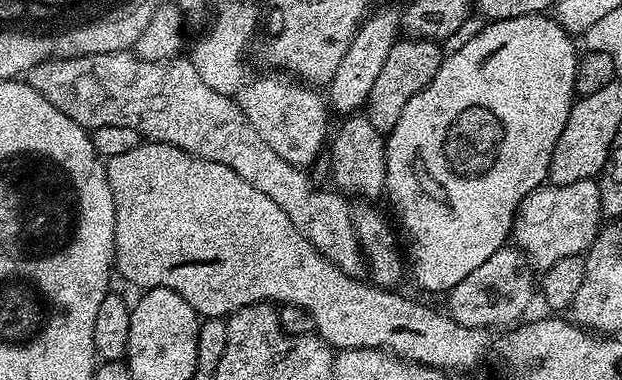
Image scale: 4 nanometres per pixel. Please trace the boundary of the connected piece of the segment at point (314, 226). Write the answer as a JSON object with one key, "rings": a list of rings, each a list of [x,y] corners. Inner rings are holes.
{"rings":[[[114,51],[104,55],[82,55],[81,57],[52,57],[49,61],[38,63],[29,70],[26,74],[26,80],[30,87],[34,87],[34,91],[38,91],[38,95],[50,99],[50,103],[54,103],[54,107],[58,107],[58,111],[62,111],[62,115],[70,115],[70,119],[74,119],[74,123],[78,123],[86,130],[91,131],[98,127],[134,127],[134,131],[138,131],[141,138],[150,141],[161,141],[186,151],[191,157],[210,159],[214,163],[222,163],[226,167],[230,167],[230,171],[235,171],[237,175],[242,175],[242,179],[246,179],[246,183],[251,183],[254,187],[258,187],[258,191],[262,191],[262,195],[267,195],[269,199],[274,199],[274,203],[278,203],[278,207],[282,207],[282,211],[286,211],[286,215],[290,215],[290,223],[294,223],[294,227],[298,227],[298,231],[302,231],[302,235],[306,235],[306,239],[310,239],[312,246],[321,255],[326,259],[330,259],[342,271],[346,271],[346,275],[359,278],[365,276],[366,262],[360,248],[360,241],[356,237],[356,229],[352,225],[352,209],[350,205],[344,202],[347,200],[339,192],[331,191],[332,193],[328,193],[329,190],[327,188],[315,189],[312,187],[308,182],[307,172],[301,166],[286,163],[286,159],[282,159],[282,155],[278,155],[278,151],[274,151],[274,147],[270,147],[270,143],[266,143],[266,139],[262,139],[262,135],[258,135],[258,131],[254,131],[254,127],[246,119],[246,115],[236,106],[236,102],[231,97],[214,91],[214,87],[208,86],[203,81],[202,75],[198,75],[198,71],[194,71],[191,60],[178,56],[172,58],[171,61],[142,61],[132,51]]]}

